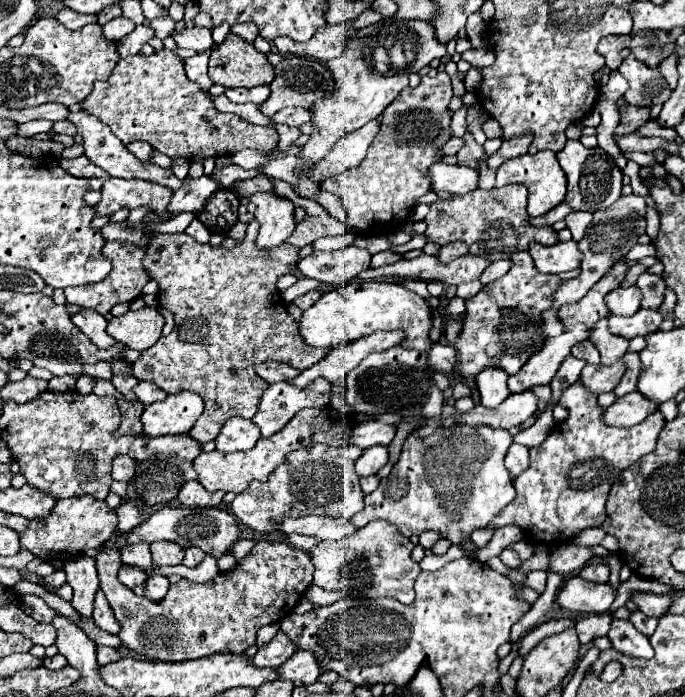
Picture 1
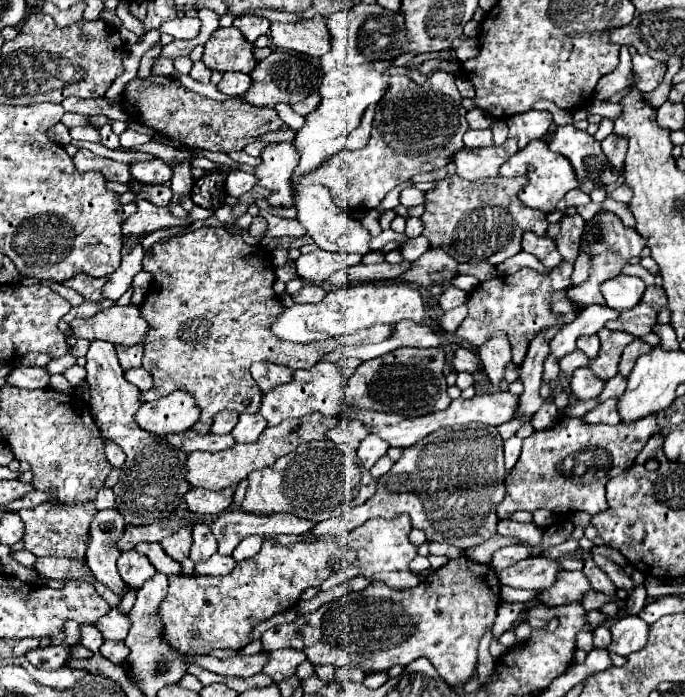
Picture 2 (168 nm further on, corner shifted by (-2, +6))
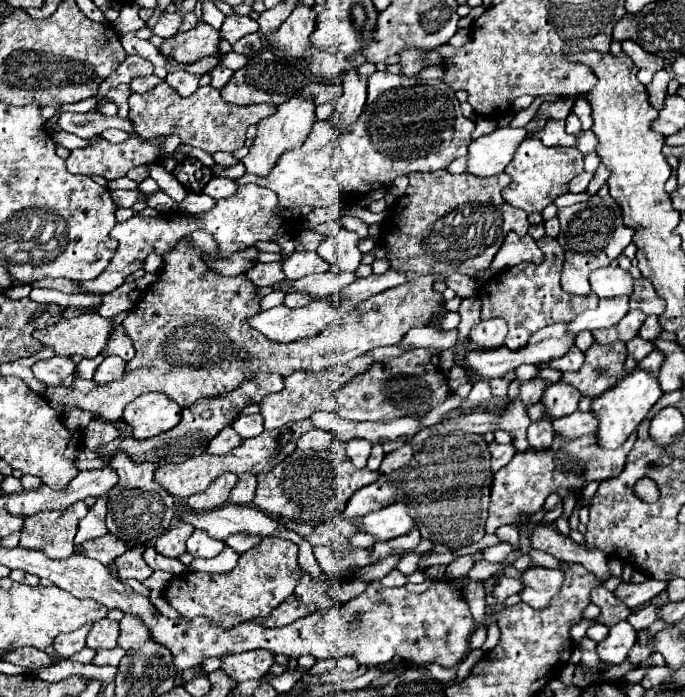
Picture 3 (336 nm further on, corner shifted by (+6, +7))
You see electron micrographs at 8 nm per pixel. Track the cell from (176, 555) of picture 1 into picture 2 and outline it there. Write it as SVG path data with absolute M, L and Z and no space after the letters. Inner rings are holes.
M182 528L174 534L170 534L168 538L164 538L160 542L162 550L174 558L176 562L182 562L188 558L188 552L190 552L190 544L192 544L192 530L190 528Z

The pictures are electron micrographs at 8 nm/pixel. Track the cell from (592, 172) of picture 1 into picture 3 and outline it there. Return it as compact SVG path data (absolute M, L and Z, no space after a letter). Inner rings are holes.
M548 119L546 125L536 133L536 137L546 145L546 147L556 147L556 145L574 145L576 147L576 137L568 135L564 131L564 121Z

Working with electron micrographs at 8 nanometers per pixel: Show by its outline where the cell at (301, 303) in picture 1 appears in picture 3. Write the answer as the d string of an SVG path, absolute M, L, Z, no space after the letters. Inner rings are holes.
M292 291L292 293L286 293L286 299L284 299L284 305L286 307L304 307L312 301L310 295L306 293L298 293L298 291Z

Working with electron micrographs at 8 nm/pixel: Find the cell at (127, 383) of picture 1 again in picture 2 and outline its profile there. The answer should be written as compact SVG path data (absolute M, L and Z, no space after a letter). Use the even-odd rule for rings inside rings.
M134 344L134 346L116 346L118 350L118 360L122 370L130 370L130 368L138 368L140 360L142 360L142 344Z

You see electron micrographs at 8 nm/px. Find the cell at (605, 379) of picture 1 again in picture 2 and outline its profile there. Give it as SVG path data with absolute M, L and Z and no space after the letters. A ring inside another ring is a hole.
M588 366L576 370L572 374L572 380L570 380L570 388L580 400L588 400L588 398L600 396L604 384L606 384L606 380L600 382L600 378L596 378L596 374L592 374L592 370L588 370Z

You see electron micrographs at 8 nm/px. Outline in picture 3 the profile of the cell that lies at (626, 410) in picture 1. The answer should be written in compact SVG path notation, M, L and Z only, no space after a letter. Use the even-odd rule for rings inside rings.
M574 411L572 415L552 421L552 429L554 429L554 435L560 435L564 439L576 439L582 435L596 433L596 419L590 411L588 413Z

